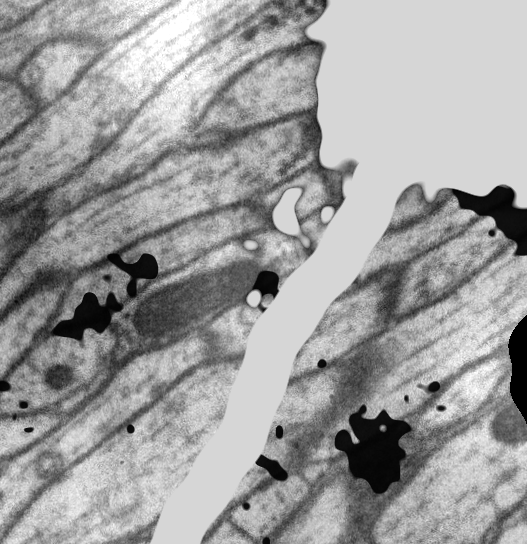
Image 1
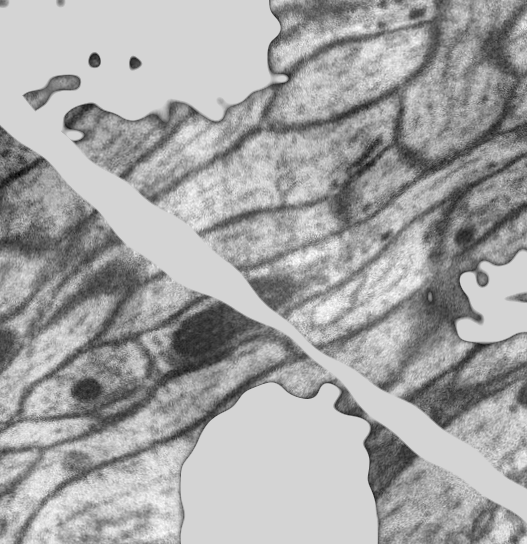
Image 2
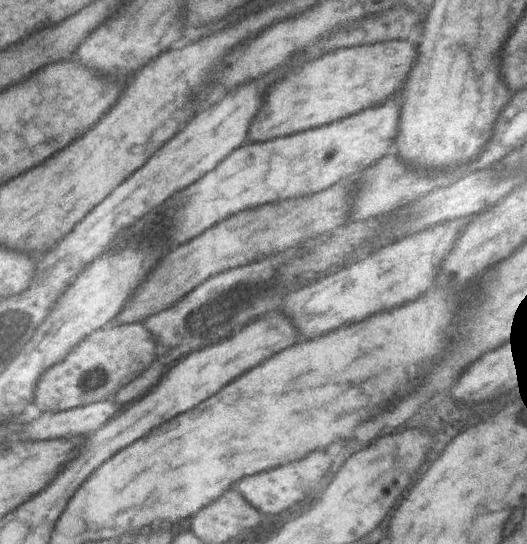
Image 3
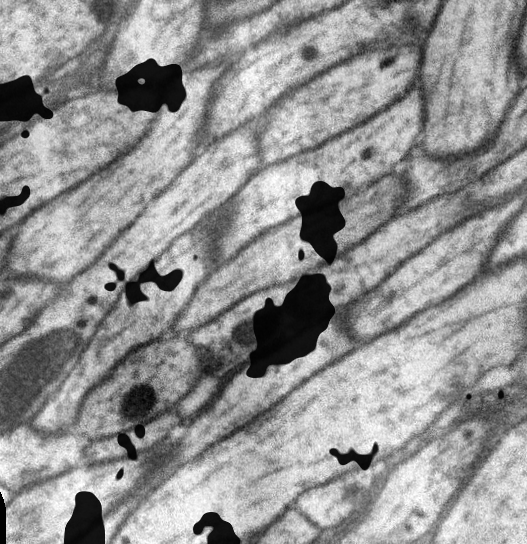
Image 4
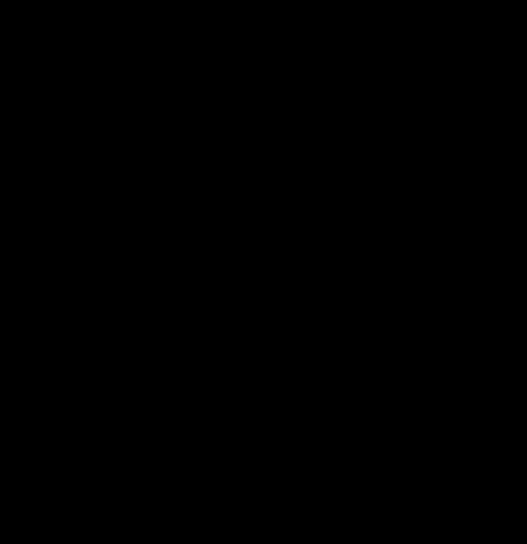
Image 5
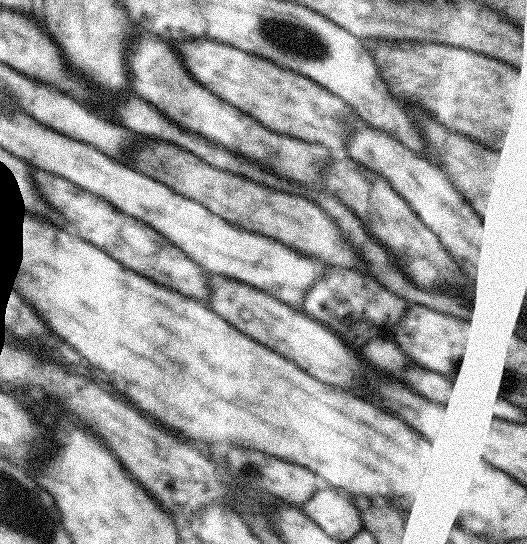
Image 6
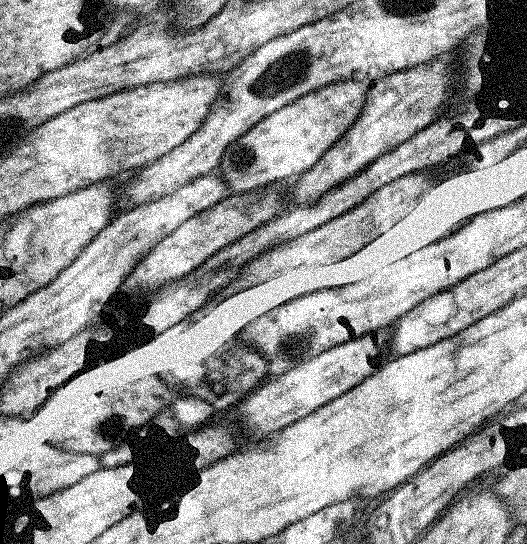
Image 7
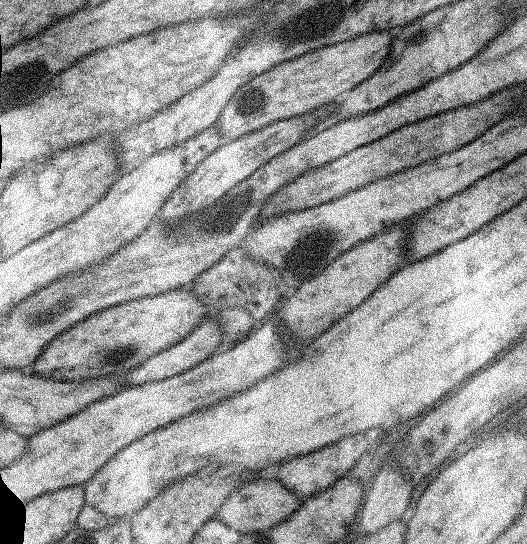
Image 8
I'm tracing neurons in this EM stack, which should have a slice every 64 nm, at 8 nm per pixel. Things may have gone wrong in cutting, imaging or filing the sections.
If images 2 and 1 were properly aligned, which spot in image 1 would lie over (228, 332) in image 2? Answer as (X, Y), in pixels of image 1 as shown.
(182, 315)

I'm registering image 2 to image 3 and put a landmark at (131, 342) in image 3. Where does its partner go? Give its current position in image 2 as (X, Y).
(122, 357)

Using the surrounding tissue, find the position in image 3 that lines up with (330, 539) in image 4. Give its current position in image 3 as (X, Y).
(272, 525)

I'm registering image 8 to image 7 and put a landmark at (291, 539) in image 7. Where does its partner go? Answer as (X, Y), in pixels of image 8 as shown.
(298, 474)

